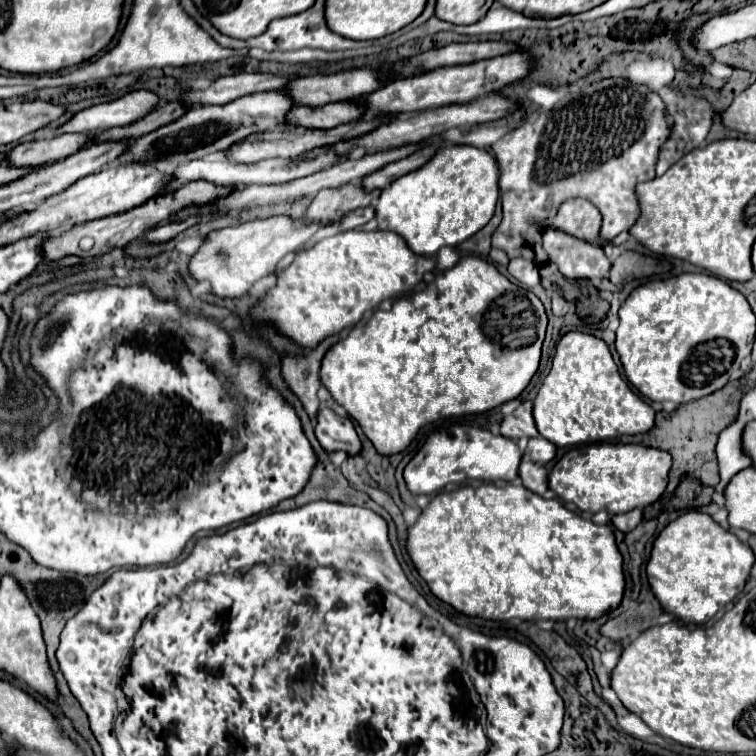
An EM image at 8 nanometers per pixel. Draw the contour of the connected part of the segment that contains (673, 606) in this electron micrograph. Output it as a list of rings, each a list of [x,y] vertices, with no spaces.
[[[686,512],[670,522],[654,540],[650,560],[646,564],[646,576],[652,594],[660,602],[662,610],[674,614],[680,620],[704,624],[708,622],[724,604],[732,602],[734,596],[744,588],[750,568],[754,564],[754,554],[748,544],[742,544],[732,532],[720,528],[708,514]]]

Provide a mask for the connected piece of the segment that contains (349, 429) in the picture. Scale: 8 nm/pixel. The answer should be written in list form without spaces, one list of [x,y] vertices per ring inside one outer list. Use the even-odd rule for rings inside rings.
[[[322,408],[316,416],[314,434],[326,452],[346,450],[360,452],[360,440],[350,418],[338,416],[330,408]]]

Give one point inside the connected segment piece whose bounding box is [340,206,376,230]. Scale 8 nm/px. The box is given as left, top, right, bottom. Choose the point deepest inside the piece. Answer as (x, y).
(359, 217)

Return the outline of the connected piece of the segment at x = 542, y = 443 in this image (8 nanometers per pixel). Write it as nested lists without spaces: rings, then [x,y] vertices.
[[[530,438],[528,440],[528,448],[526,448],[526,454],[534,460],[534,462],[540,462],[540,464],[546,464],[554,458],[556,454],[556,446],[552,442],[548,442],[546,438]]]

